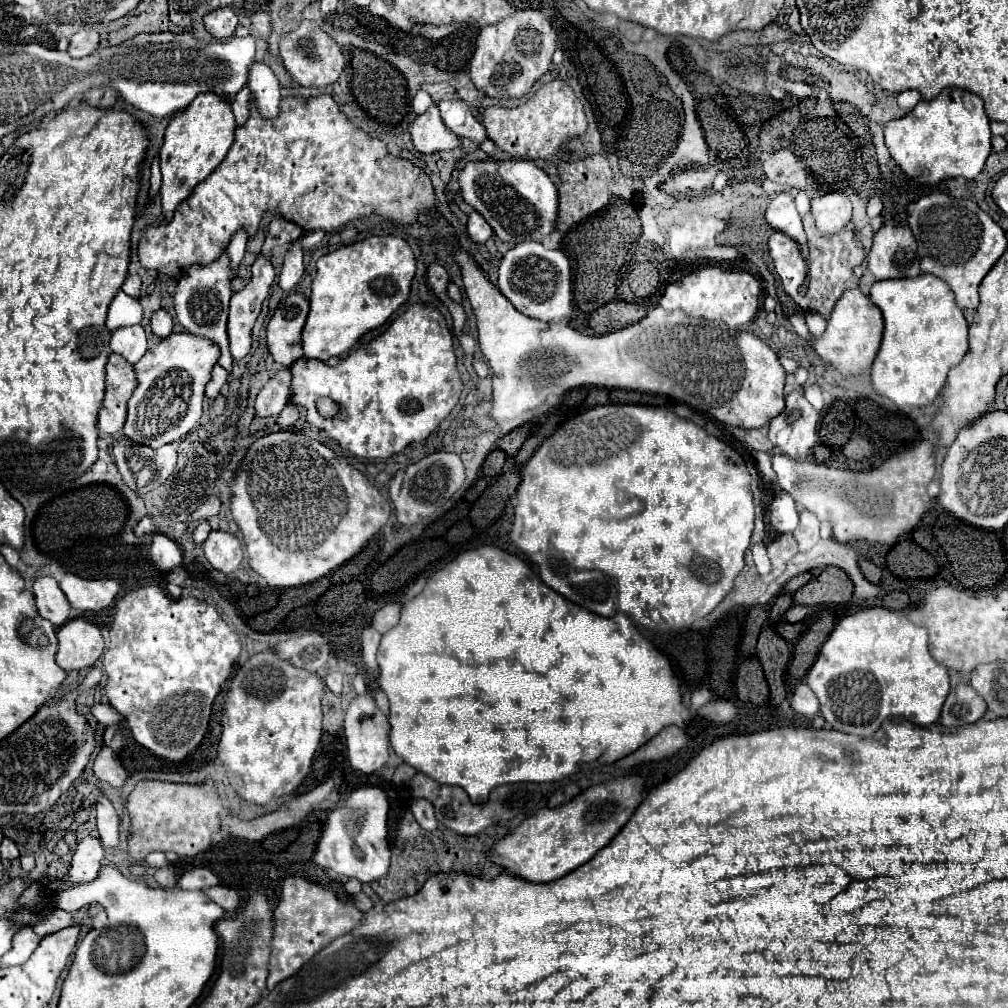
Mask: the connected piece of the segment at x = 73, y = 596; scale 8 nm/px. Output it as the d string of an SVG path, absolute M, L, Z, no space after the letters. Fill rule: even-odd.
M64 574L60 578L60 588L66 594L72 608L84 612L98 612L108 608L120 592L120 584L114 578L80 578L76 574Z

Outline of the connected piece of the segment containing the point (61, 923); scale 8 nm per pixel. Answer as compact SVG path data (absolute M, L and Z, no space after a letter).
M52 908L50 914L42 920L38 920L36 924L32 924L30 928L38 934L38 936L46 936L46 934L52 934L52 932L58 932L62 928L68 928L72 926L74 920L72 920L72 914L60 910L60 908Z

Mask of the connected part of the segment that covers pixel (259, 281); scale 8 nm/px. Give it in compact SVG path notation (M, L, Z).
M258 256L252 264L252 280L250 284L234 292L230 298L230 312L228 312L228 338L230 338L230 352L232 356L244 358L250 352L252 340L250 330L260 314L262 300L266 298L272 282L274 282L274 268L270 258Z

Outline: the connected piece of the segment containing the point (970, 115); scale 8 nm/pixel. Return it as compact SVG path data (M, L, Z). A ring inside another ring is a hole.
M948 88L944 92L940 92L934 100L920 100L918 106L902 116L896 118L892 122L888 122L884 126L884 138L886 138L886 146L890 150L890 156L896 160L896 164L904 170L904 174L908 178L912 178L918 184L938 184L940 180L946 178L966 178L972 180L984 166L992 146L990 146L990 120L984 112L984 102L974 96L972 92L966 90L958 90L958 88Z

